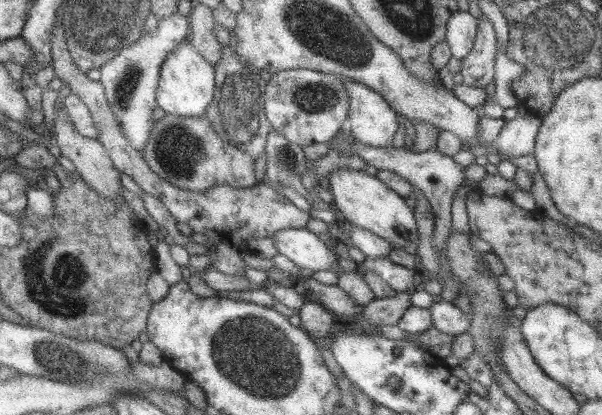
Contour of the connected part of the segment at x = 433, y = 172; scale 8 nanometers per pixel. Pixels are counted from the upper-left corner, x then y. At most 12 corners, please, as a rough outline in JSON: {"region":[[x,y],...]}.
{"region":[[353,141],[365,165],[400,176],[429,201],[440,272],[463,166],[433,149],[415,152]]}

